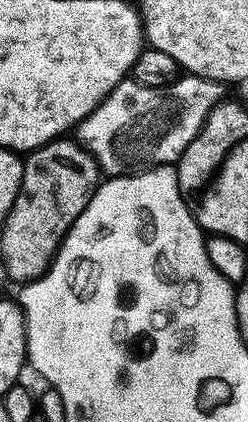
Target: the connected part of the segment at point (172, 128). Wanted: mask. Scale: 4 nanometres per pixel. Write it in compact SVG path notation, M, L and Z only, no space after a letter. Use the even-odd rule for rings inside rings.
M190 73L176 79L169 93L157 87L146 87L128 77L115 86L113 93L109 93L89 117L79 122L78 142L95 156L100 172L107 177L178 164L189 141L199 135L212 109L224 98L223 91L224 84Z

